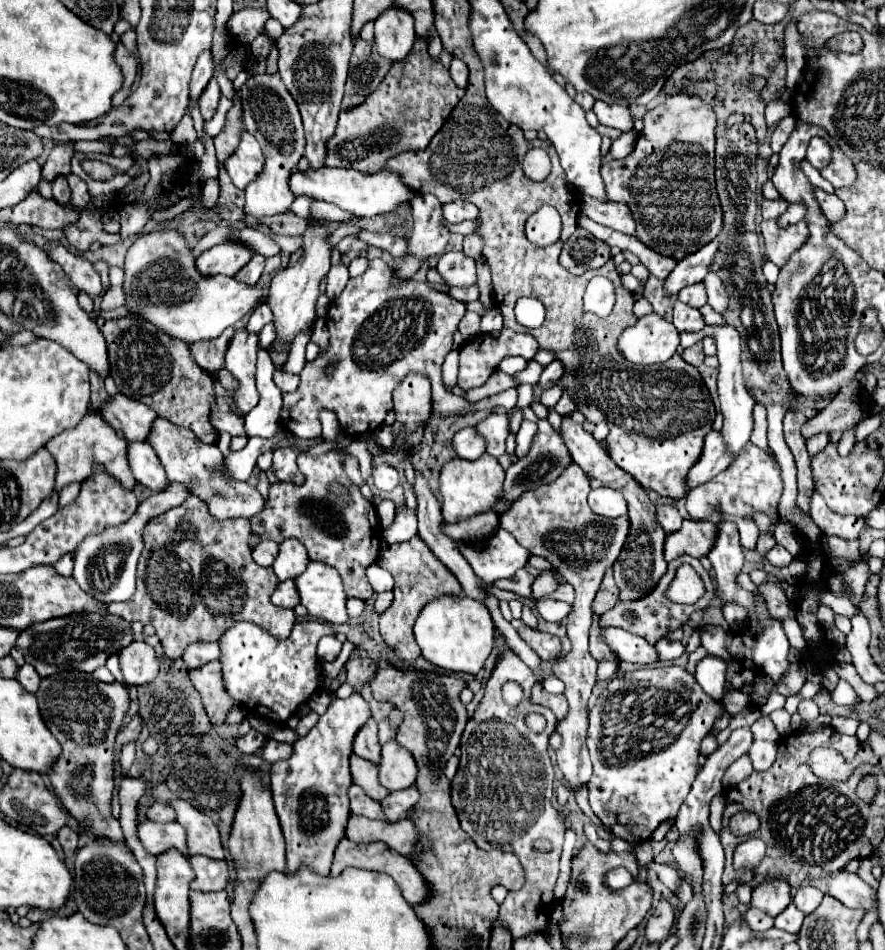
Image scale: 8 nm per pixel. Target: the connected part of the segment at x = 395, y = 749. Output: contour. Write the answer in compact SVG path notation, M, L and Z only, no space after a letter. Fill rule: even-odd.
M388 742L382 748L382 762L378 764L380 768L380 782L386 790L404 790L410 788L416 782L416 762L412 754L402 748L398 742L392 744Z

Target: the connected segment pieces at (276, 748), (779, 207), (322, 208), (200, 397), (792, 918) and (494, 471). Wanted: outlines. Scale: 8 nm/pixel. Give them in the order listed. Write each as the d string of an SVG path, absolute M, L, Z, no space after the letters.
M268 740L266 746L264 746L264 760L268 764L276 764L280 760L286 760L290 758L290 752L292 752L292 744L282 744L282 742L274 742L274 740Z
M780 198L780 200L762 200L762 212L766 220L776 220L784 210L788 208L788 204Z
M313 200L311 205L311 220L330 220L330 222L346 222L346 220L358 220L358 216L352 216L344 210L338 210L338 206L328 202Z
M138 314L114 320L98 318L96 322L108 344L110 374L120 394L150 406L160 418L166 418L176 426L190 430L214 430L208 418L210 404L216 400L214 380L194 362L186 342L170 338Z
M790 904L784 912L780 912L780 914L776 916L774 926L780 928L780 930L784 930L784 932L798 934L798 930L800 930L800 926L802 926L802 920L804 920L804 914L802 914L794 904Z
M484 454L478 462L454 458L442 466L440 472L440 494L442 494L442 514L448 524L462 522L466 518L490 512L498 498L502 496L504 468L490 454Z

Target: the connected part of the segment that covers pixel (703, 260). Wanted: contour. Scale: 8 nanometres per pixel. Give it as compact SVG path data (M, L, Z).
M710 242L704 248L700 248L698 252L688 254L686 258L682 258L676 264L676 268L668 274L668 278L666 278L666 290L670 294L676 294L684 286L702 282L706 278L706 274L708 274L708 266L710 266L716 250L718 250L718 242Z

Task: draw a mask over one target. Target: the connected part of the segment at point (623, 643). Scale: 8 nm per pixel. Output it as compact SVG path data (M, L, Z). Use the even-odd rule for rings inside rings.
M602 630L604 642L618 652L618 658L632 664L654 664L658 662L658 652L644 638L638 638L624 630Z

